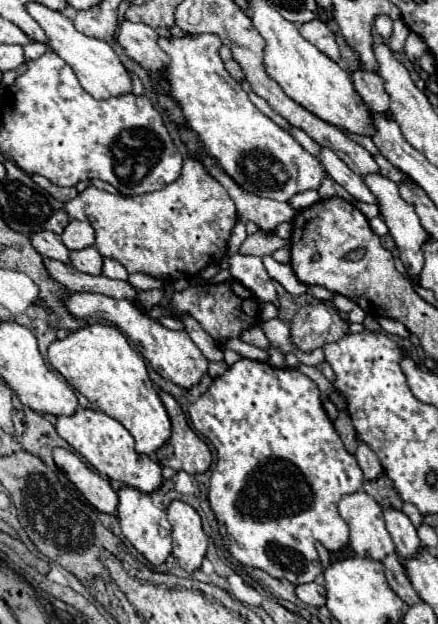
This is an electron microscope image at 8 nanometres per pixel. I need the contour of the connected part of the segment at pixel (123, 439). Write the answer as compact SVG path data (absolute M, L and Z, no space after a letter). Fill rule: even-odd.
M78 409L70 417L60 417L56 421L56 431L62 439L66 439L72 449L76 449L100 475L120 481L128 487L134 487L142 493L154 493L160 489L160 483L164 483L162 477L162 467L160 463L152 461L144 453L134 451L134 439L132 435L112 417L108 417L102 411L92 411L92 409Z

